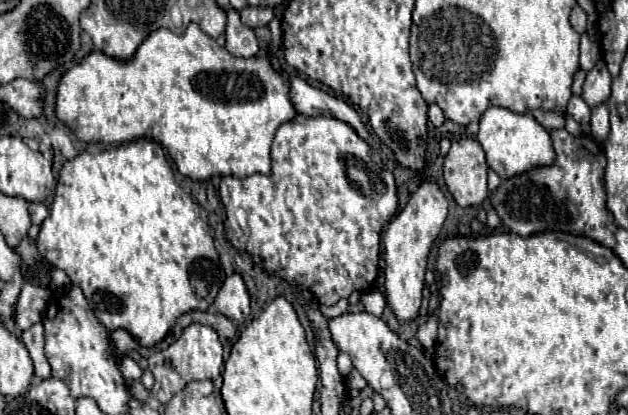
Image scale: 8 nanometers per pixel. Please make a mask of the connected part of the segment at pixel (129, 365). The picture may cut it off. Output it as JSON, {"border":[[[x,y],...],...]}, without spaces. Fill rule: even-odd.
{"border":[[[123,356],[123,360],[121,360],[121,374],[123,374],[123,378],[127,382],[131,382],[131,380],[139,380],[143,370],[137,366],[137,362],[131,356]]]}

